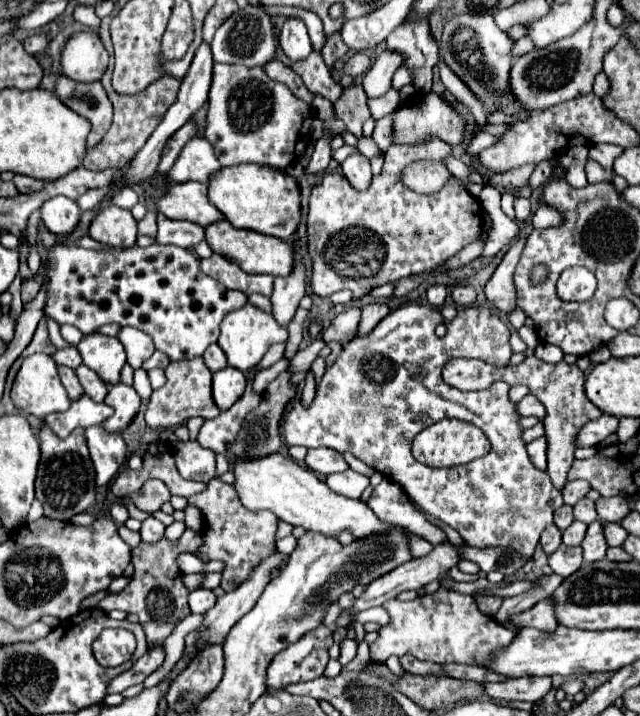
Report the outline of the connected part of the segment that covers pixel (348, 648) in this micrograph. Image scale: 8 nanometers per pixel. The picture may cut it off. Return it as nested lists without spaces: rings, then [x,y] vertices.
[[[344,639],[340,644],[340,656],[339,662],[342,666],[346,666],[349,662],[351,662],[357,653],[358,644],[355,640]]]

